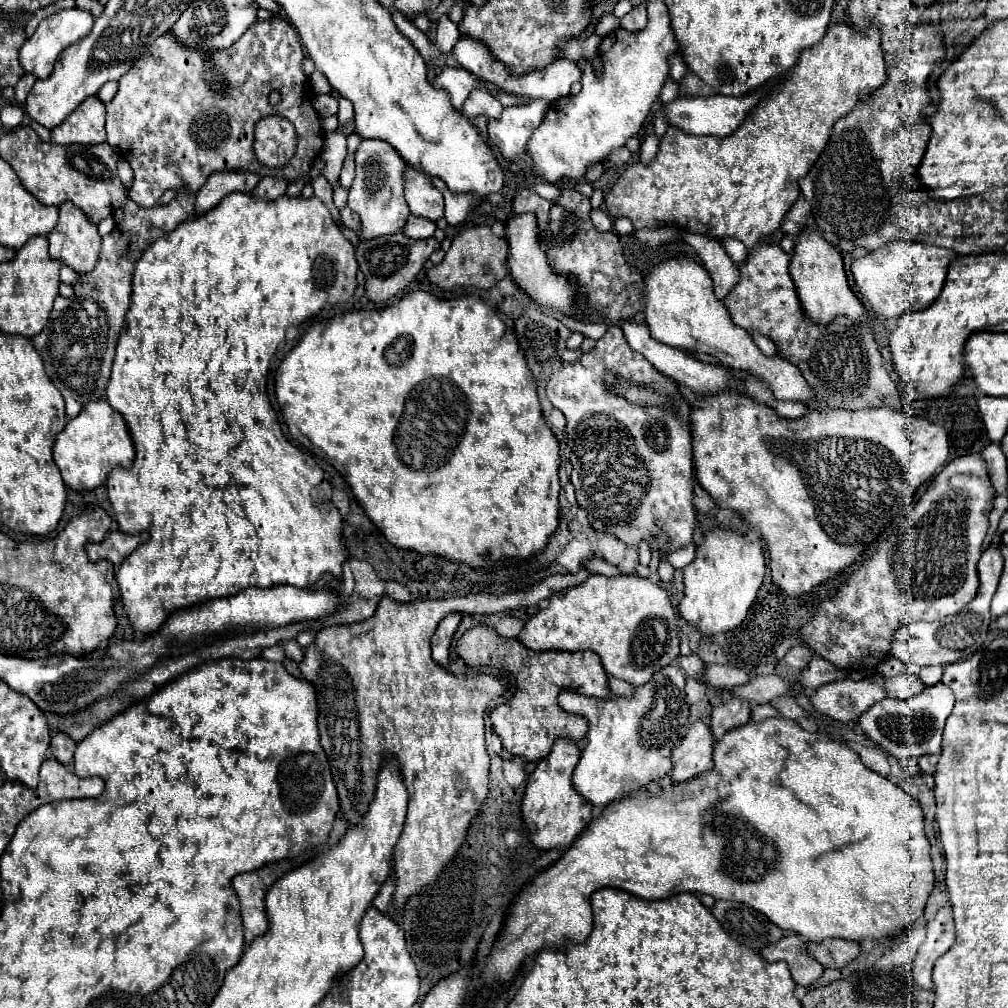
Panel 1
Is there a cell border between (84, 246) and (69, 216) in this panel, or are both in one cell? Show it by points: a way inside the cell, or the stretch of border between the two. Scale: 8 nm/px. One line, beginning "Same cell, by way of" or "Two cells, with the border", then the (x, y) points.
Same cell, by way of (80, 245)

